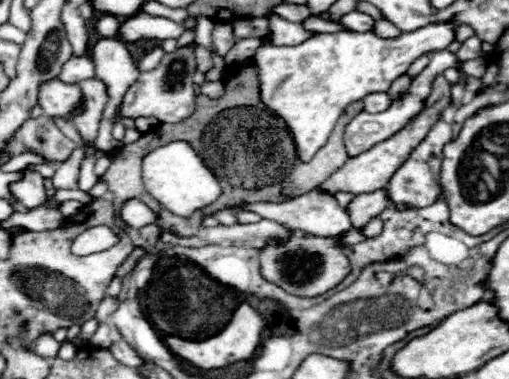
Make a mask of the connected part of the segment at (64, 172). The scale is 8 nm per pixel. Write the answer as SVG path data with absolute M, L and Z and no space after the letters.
M74 148L74 152L70 154L68 160L60 162L56 166L56 174L52 178L52 184L56 188L70 188L70 190L76 190L76 178L80 174L80 158L84 158L84 148Z

